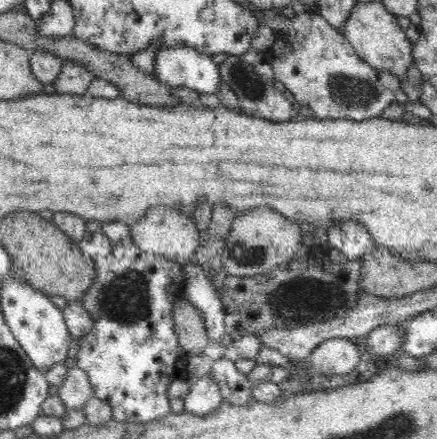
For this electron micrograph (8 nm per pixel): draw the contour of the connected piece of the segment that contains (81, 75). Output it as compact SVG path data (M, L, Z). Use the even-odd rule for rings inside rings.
M65 59L57 81L53 84L58 94L86 95L88 87L95 79L87 67Z

